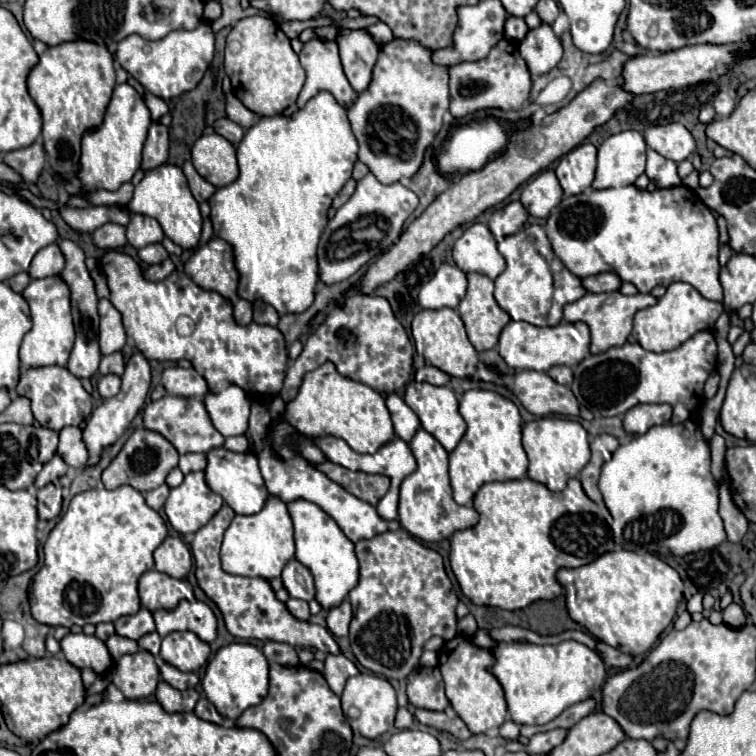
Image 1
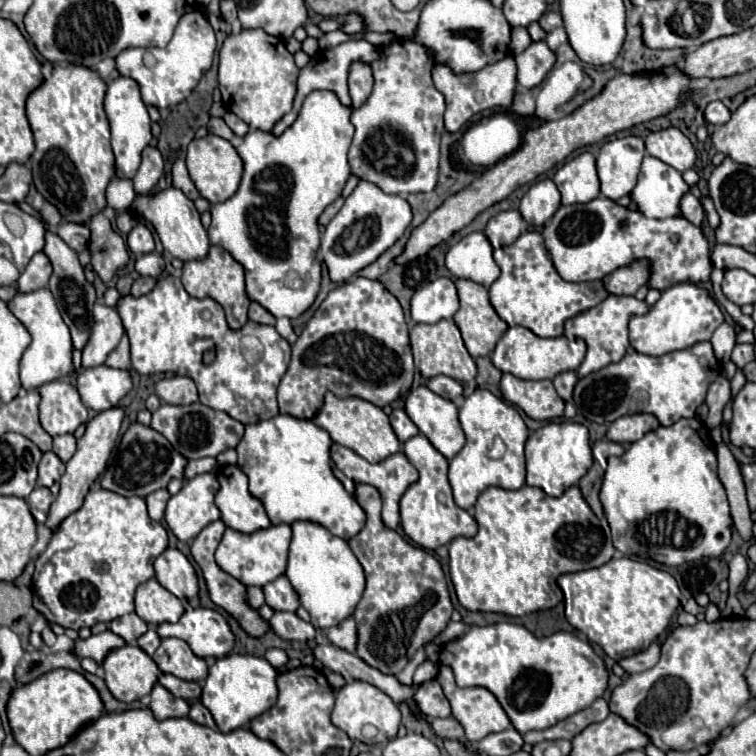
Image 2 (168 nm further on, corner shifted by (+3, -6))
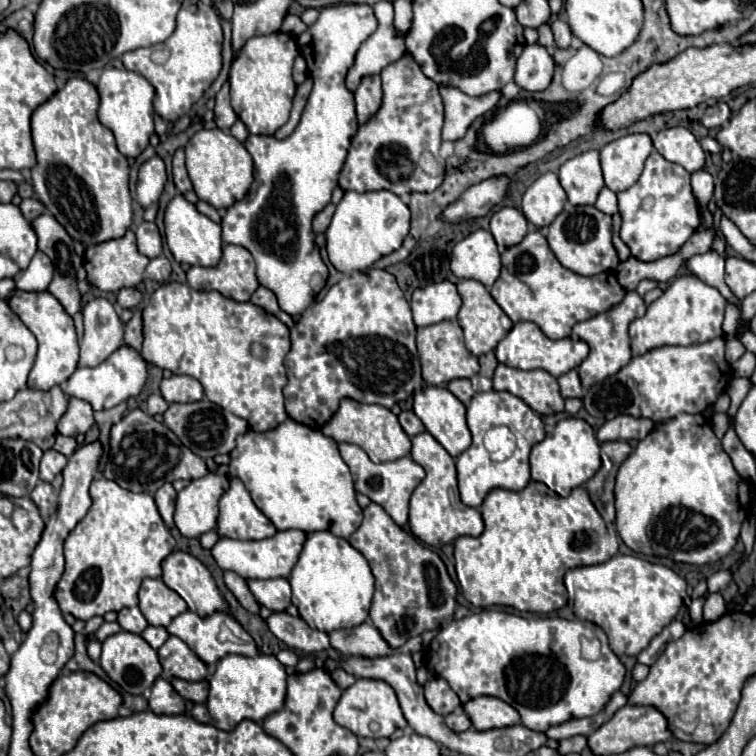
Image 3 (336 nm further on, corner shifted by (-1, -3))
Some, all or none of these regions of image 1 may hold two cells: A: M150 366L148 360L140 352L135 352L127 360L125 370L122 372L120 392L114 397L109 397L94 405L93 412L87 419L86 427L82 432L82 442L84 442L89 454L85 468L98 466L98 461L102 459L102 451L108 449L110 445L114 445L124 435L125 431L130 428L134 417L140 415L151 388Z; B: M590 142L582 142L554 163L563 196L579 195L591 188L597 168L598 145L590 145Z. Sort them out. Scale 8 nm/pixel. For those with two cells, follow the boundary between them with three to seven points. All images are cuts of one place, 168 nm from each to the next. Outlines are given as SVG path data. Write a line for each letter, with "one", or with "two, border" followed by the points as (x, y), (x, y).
A: one
B: one

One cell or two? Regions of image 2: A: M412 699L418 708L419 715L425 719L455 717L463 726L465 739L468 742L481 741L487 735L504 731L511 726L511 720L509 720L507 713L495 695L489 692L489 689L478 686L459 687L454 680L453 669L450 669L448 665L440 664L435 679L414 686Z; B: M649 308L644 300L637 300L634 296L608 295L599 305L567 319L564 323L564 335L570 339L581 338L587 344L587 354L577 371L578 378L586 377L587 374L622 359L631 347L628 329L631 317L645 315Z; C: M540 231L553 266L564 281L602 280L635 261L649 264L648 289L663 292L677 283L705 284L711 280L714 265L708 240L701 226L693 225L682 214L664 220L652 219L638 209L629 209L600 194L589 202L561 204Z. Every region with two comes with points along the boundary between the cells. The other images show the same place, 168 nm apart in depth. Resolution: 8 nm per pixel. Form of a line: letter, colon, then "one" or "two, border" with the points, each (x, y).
A: two, border (436, 678), (442, 688), (444, 697), (448, 701), (452, 715)
B: one
C: one

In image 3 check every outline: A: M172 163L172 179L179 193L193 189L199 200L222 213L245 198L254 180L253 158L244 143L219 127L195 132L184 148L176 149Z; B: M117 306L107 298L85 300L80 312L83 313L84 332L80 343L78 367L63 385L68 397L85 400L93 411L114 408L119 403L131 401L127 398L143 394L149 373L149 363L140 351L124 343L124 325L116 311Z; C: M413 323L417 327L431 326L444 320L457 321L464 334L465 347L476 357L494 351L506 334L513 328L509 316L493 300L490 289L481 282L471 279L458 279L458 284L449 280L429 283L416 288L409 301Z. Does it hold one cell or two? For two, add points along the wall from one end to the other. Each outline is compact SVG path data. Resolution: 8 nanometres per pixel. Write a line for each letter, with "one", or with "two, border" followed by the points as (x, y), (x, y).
A: two, border (183, 148), (185, 169), (192, 188)
B: two, border (123, 342), (96, 365), (78, 367)
C: two, border (456, 284), (456, 290), (461, 299), (456, 320)

